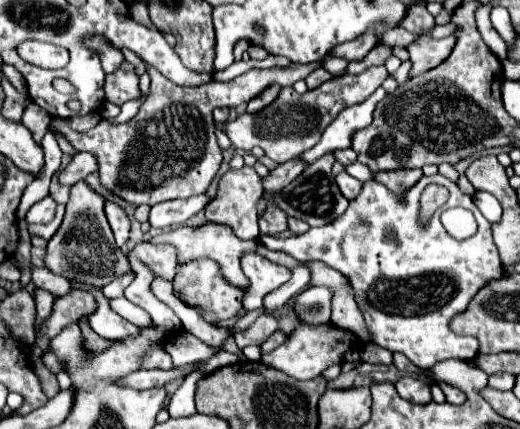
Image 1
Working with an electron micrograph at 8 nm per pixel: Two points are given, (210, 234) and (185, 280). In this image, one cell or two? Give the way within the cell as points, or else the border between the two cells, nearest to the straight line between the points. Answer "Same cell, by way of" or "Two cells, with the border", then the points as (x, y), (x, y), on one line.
Two cells, with the border (179, 266), (188, 264), (193, 260), (212, 259), (212, 261), (219, 263), (220, 273), (224, 276), (224, 279), (228, 280), (228, 283), (245, 290)

